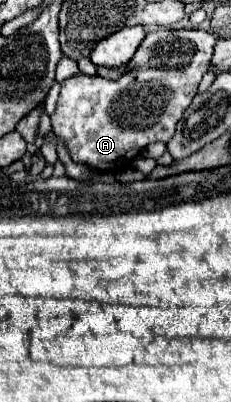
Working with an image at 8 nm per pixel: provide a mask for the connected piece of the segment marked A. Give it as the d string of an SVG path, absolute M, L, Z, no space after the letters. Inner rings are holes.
M159 29L143 39L135 57L127 63L127 71L117 81L103 79L99 75L91 77L85 73L77 73L65 79L61 83L61 93L55 113L51 115L53 133L59 139L63 139L75 163L101 171L129 163L151 143L157 141L167 143L175 133L175 125L179 123L179 119L183 117L185 109L189 107L191 99L197 93L201 77L205 75L211 63L213 45L215 45L215 35L205 29L179 29L179 31Z

